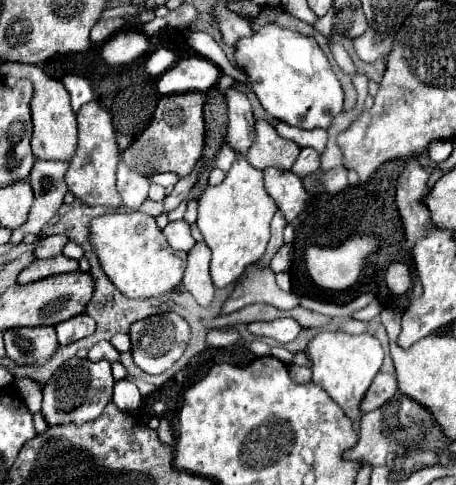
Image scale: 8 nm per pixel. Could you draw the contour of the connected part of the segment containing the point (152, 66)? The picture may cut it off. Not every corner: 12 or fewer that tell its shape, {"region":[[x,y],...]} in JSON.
{"region":[[164,47],[151,54],[146,71],[152,78],[170,69],[179,55]]}

